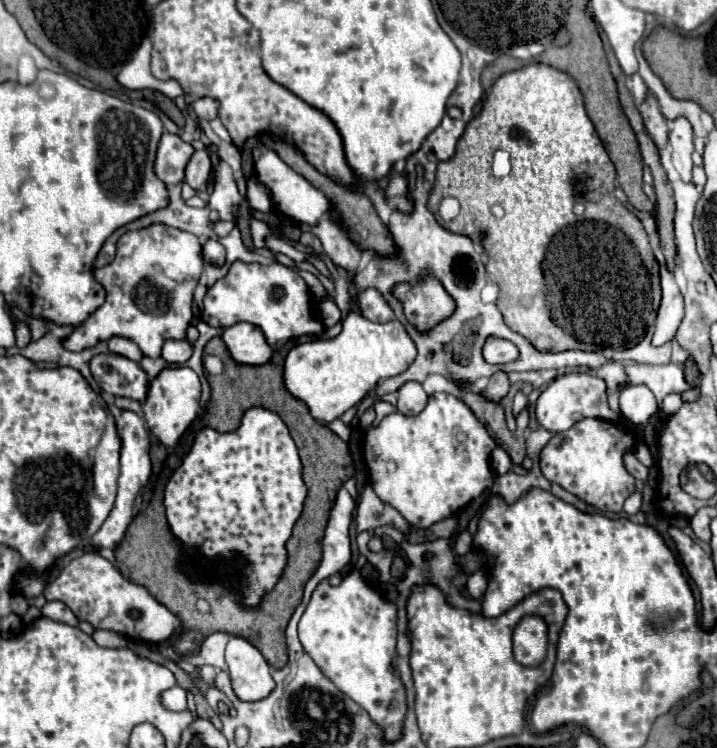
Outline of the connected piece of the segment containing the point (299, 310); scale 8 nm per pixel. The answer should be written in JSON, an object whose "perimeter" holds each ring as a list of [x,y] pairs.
{"perimeter":[[[234,262],[228,274],[208,288],[204,296],[202,320],[216,328],[228,328],[238,322],[254,324],[262,330],[266,342],[274,346],[278,340],[290,340],[308,334],[314,318],[310,314],[310,296],[306,284],[294,270],[278,262],[268,266]]]}

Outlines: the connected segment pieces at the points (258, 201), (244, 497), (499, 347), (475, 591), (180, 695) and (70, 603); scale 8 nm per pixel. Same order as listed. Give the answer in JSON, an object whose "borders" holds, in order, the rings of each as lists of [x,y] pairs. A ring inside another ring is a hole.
{"borders":[[[[256,178],[248,180],[248,202],[254,210],[260,210],[260,212],[272,210],[272,198],[270,198],[268,190]]],[[[250,408],[244,418],[242,418],[242,424],[238,430],[234,432],[226,432],[226,434],[220,434],[216,432],[214,428],[202,428],[196,436],[194,436],[194,442],[186,454],[186,458],[182,460],[182,464],[174,470],[174,474],[170,476],[168,484],[166,484],[166,490],[164,490],[164,506],[166,506],[166,516],[168,516],[168,522],[170,522],[170,528],[172,532],[182,540],[182,544],[192,550],[192,548],[200,548],[200,552],[208,558],[212,556],[222,556],[222,558],[234,558],[236,554],[242,554],[246,558],[246,568],[244,568],[244,576],[236,582],[236,586],[242,590],[242,600],[244,604],[248,606],[254,606],[260,602],[260,598],[264,596],[264,592],[272,590],[286,566],[286,540],[290,538],[292,534],[292,526],[294,522],[298,520],[300,512],[302,512],[302,504],[304,504],[304,498],[306,498],[306,486],[304,486],[304,480],[302,480],[302,462],[300,462],[300,456],[298,456],[298,448],[286,428],[286,424],[282,422],[282,418],[266,408]]],[[[486,338],[486,344],[482,346],[482,356],[488,364],[508,364],[518,358],[518,350],[512,342],[504,338]]],[[[484,570],[472,574],[472,576],[468,578],[468,582],[466,582],[466,588],[468,588],[470,596],[476,598],[476,600],[480,600],[482,594],[484,594],[484,590],[486,590],[486,582],[488,582],[488,576],[486,576]]],[[[174,686],[162,694],[162,702],[164,706],[172,710],[184,710],[186,708],[186,690],[182,690],[180,686]]],[[[88,552],[70,560],[44,588],[44,598],[64,602],[78,618],[88,620],[94,628],[114,630],[136,640],[142,638],[146,642],[164,642],[176,628],[176,616],[170,610],[156,602],[144,586],[126,580],[120,570],[98,552]],[[132,610],[136,610],[140,616],[132,618]]]]}

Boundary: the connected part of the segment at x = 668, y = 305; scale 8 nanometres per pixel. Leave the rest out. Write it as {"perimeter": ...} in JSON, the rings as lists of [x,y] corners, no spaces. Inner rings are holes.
{"perimeter":[[[666,264],[660,266],[660,278],[662,278],[662,304],[656,318],[656,332],[652,344],[660,346],[676,336],[676,330],[684,316],[684,296],[680,294],[676,274],[666,268]]]}

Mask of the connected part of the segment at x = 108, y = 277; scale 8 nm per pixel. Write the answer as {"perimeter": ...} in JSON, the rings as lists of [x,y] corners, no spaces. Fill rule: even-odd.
{"perimeter":[[[152,224],[142,230],[126,232],[118,240],[118,252],[116,252],[114,262],[108,266],[102,266],[94,272],[96,280],[108,292],[106,302],[72,332],[72,336],[64,342],[64,346],[68,350],[80,352],[80,350],[92,348],[98,342],[108,340],[112,336],[124,336],[124,338],[134,340],[140,346],[144,356],[150,356],[150,358],[160,356],[162,342],[172,340],[172,338],[174,340],[186,338],[186,328],[192,320],[192,294],[194,294],[194,288],[196,288],[198,278],[204,268],[200,252],[202,252],[202,246],[194,234],[188,234],[184,230],[176,230],[176,228],[170,228],[164,224]]]}

